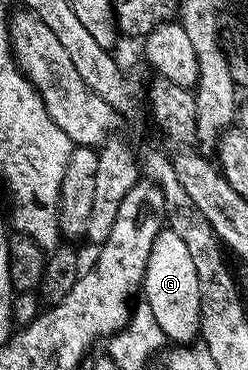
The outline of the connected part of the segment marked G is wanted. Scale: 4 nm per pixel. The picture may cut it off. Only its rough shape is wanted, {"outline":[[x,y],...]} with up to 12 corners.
{"outline":[[171,229],[155,240],[143,298],[170,343],[200,335],[195,260]]}

